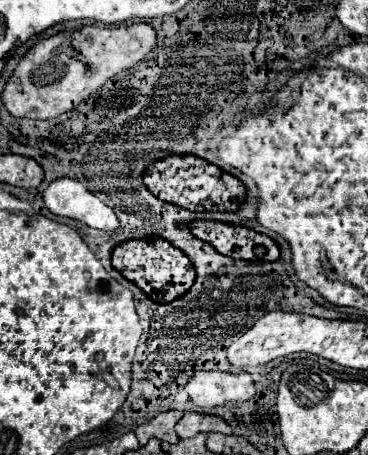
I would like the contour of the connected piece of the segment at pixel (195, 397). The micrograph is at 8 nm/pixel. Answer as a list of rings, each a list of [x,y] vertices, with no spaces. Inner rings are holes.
[[[195,372],[185,390],[189,400],[199,408],[215,408],[225,402],[245,402],[255,396],[255,384],[247,372]]]

